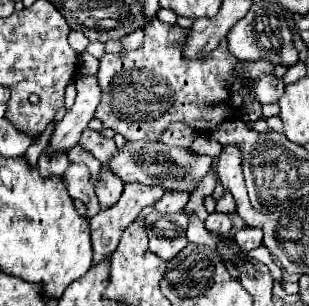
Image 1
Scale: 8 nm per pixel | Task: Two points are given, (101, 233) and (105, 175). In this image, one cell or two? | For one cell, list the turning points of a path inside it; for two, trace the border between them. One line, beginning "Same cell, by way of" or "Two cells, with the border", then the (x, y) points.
Two cells, with the border (101, 209), (103, 211), (107, 210), (109, 207), (114, 206), (114, 204), (118, 202), (120, 196), (122, 195), (125, 183)

